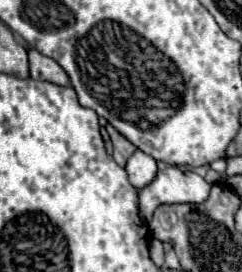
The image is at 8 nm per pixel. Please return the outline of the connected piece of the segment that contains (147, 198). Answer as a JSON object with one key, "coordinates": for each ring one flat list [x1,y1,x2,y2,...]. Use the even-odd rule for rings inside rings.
{"coordinates":[[167,167,157,173,155,181,139,191,139,209,145,221,151,221,155,207,163,203,203,203,211,185,193,171]]}

